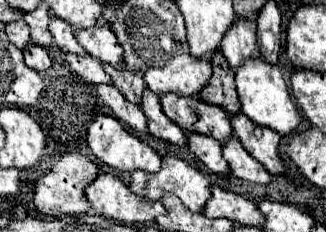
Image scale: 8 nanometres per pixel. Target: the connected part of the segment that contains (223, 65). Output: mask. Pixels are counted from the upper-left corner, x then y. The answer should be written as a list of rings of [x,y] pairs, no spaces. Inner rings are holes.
[[[215,53],[211,57],[211,67],[213,67],[213,75],[205,85],[205,89],[201,89],[199,93],[201,101],[209,105],[217,105],[231,115],[239,113],[241,105],[235,91],[235,71],[229,67],[229,63],[221,53]]]

